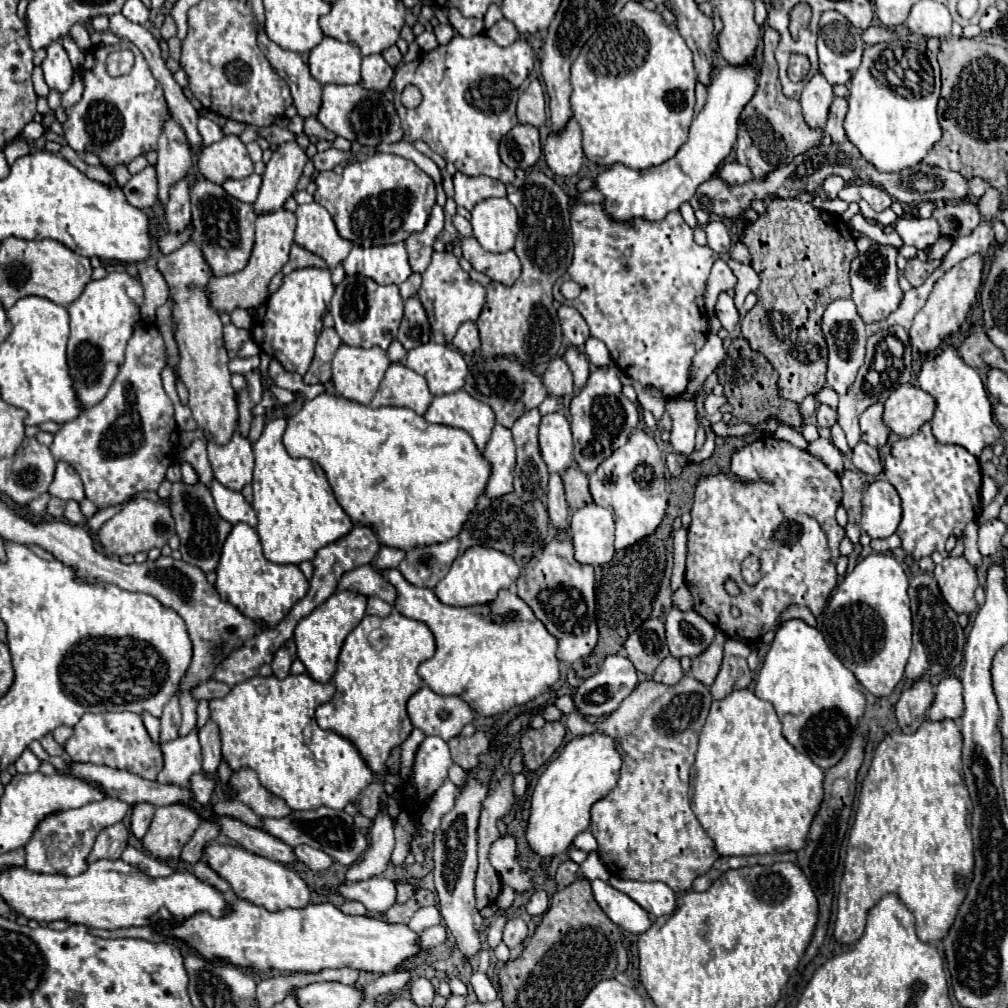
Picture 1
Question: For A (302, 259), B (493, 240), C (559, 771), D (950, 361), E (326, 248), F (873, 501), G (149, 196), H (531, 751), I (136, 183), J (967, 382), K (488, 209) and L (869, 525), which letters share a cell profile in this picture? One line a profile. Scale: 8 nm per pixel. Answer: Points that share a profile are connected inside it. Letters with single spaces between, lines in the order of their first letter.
A
B K
C
D J
E
F L
G I
H

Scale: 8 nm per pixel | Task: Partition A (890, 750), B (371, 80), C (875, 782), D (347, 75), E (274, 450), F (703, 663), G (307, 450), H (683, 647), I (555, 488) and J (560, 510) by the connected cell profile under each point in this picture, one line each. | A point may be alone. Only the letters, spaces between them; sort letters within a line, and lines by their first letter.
A C
B
D
E
F
G
H
I J

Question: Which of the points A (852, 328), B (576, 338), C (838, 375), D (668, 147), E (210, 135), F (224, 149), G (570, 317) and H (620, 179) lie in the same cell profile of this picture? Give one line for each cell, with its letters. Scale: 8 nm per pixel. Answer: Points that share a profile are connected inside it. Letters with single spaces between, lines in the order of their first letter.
A C
B G
D
E
F
H

